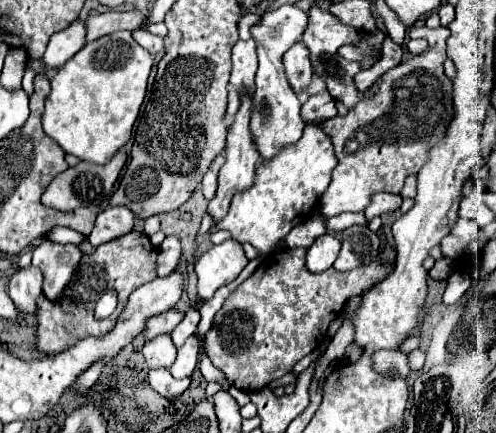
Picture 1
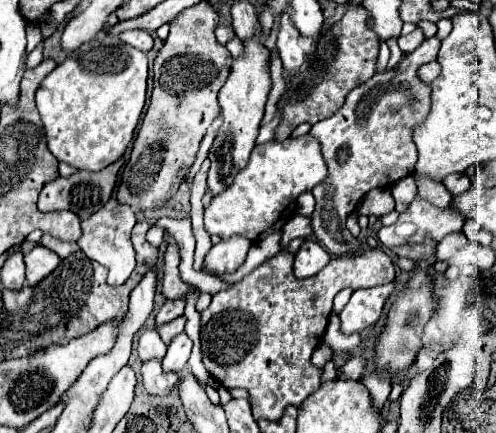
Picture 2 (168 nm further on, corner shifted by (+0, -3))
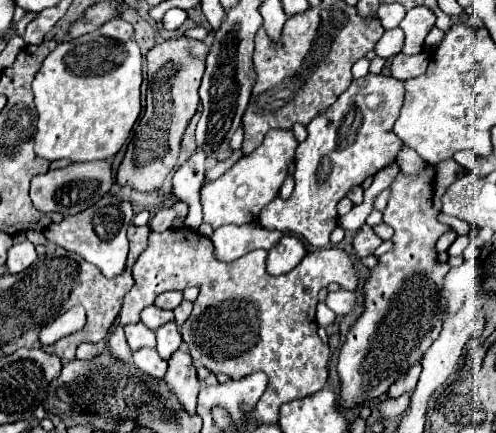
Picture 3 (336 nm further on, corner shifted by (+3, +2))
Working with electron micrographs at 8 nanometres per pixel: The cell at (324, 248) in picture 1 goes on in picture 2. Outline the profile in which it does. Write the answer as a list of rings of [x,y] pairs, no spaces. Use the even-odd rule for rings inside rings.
[[[307,238],[305,244],[295,254],[295,276],[297,278],[311,278],[319,270],[323,270],[323,264],[329,262],[329,254],[323,250],[323,246],[317,240]]]

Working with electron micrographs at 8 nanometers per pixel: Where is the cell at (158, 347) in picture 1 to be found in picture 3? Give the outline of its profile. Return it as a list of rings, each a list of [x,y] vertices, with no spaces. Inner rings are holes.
[[[144,323],[124,325],[124,333],[126,333],[126,341],[132,351],[138,351],[142,347],[156,347],[154,331],[150,331]]]

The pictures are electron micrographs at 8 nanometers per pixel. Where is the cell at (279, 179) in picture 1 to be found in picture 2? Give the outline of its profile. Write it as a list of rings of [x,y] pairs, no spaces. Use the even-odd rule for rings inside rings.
[[[311,134],[287,138],[283,142],[269,140],[265,144],[257,144],[251,152],[247,168],[243,168],[235,176],[235,182],[225,192],[215,196],[211,206],[205,210],[205,230],[221,236],[223,240],[239,234],[255,244],[259,238],[281,230],[297,208],[297,196],[311,192],[319,182],[325,180],[327,166],[323,162],[321,146]]]

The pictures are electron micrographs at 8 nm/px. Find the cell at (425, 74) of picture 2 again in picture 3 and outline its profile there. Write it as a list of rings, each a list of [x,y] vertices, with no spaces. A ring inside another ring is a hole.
[[[398,53],[392,59],[390,75],[396,77],[396,79],[400,79],[400,81],[406,81],[406,79],[412,79],[412,77],[422,75],[426,67],[428,67],[428,53],[420,53],[420,55]]]

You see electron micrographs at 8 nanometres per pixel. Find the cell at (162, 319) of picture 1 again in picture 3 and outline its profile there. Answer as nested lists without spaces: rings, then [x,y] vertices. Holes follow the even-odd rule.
[[[166,291],[156,297],[154,305],[160,309],[176,309],[182,301],[182,291]]]

